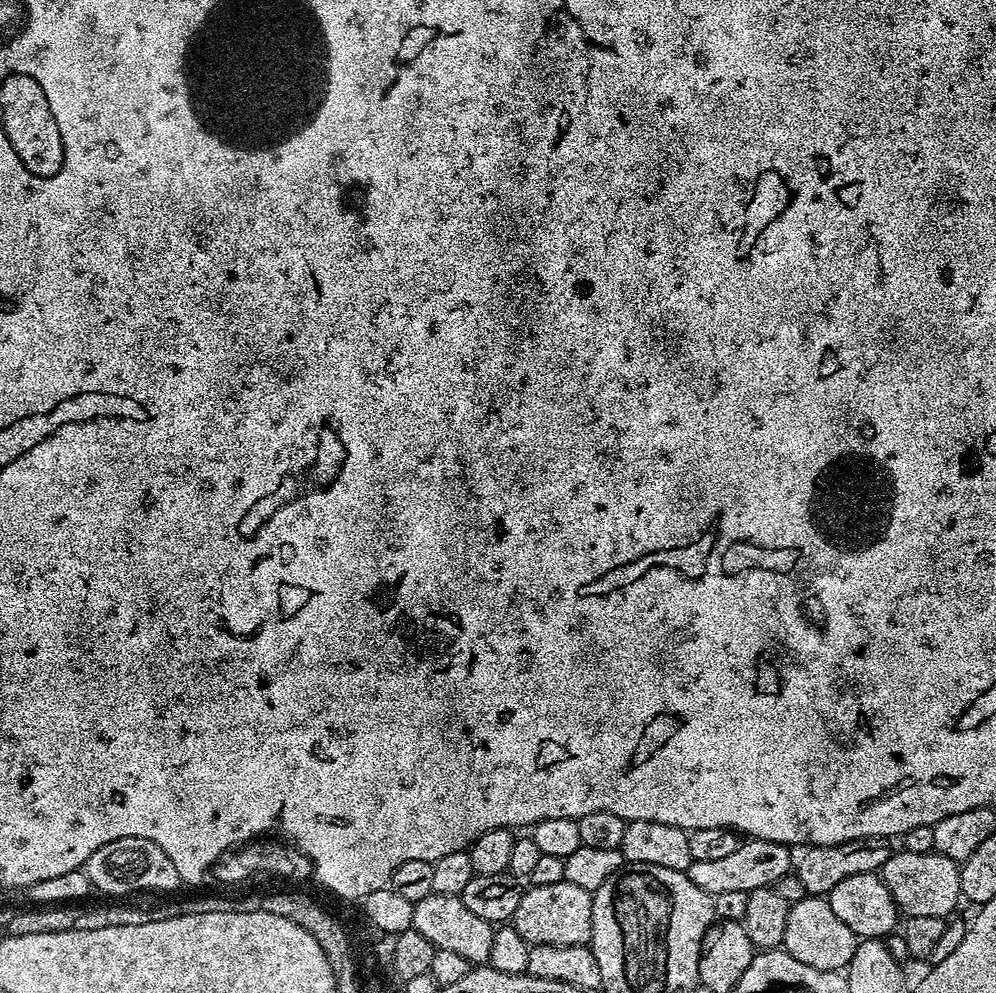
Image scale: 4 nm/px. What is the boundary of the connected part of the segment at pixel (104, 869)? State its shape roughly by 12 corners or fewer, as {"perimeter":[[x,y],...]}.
{"perimeter":[[150,838],[98,846],[84,873],[97,893],[172,892],[174,862]]}

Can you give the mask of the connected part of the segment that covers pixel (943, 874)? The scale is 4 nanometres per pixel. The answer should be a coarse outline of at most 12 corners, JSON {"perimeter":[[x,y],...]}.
{"perimeter":[[903,850],[878,873],[905,917],[951,917],[960,864]]}

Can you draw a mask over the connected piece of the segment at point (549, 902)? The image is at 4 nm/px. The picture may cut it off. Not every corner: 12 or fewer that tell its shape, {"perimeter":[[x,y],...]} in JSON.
{"perimeter":[[563,880],[520,893],[528,945],[592,943],[592,893]]}

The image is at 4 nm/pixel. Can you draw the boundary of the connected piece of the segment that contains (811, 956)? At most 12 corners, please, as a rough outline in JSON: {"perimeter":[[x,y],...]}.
{"perimeter":[[825,897],[786,914],[782,948],[814,970],[847,969],[858,938]]}

